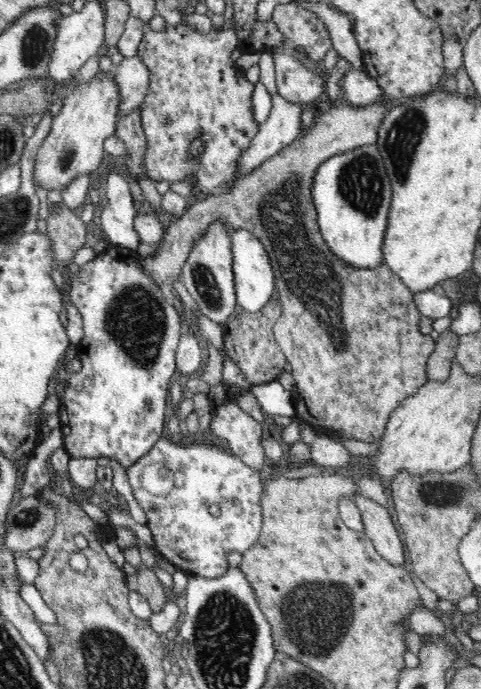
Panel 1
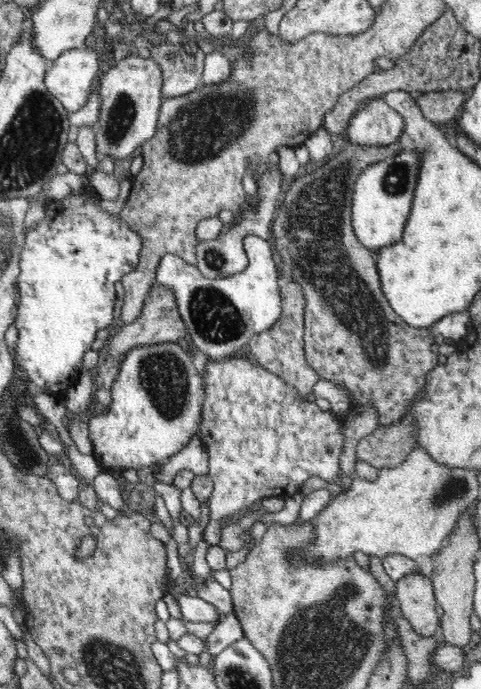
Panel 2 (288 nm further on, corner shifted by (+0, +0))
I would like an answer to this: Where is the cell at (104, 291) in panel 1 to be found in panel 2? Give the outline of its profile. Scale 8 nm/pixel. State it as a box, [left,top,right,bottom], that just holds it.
[86,346,206,470]

